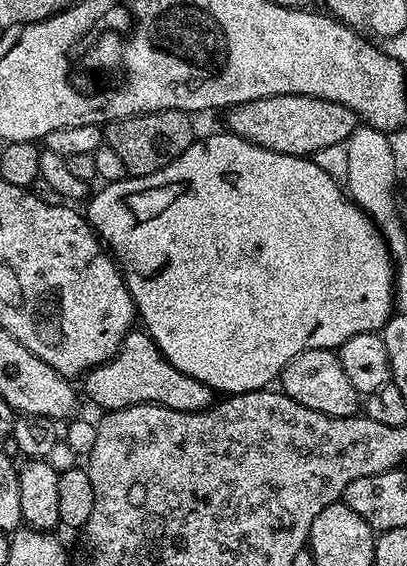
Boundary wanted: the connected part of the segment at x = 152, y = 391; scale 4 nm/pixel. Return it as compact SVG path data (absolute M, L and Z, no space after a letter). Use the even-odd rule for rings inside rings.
M131 329L124 337L120 349L109 361L86 372L86 395L102 407L103 412L119 411L137 403L158 403L161 407L177 411L204 411L215 402L215 392L208 385L180 373L160 353L160 349L142 329Z

